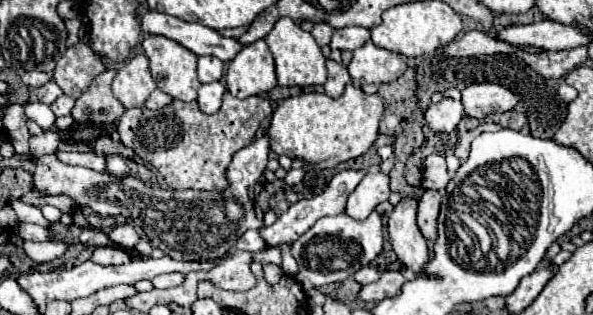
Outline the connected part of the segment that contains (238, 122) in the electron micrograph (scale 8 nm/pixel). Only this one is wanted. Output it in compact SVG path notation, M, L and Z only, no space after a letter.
M229 92L223 94L223 106L217 114L203 114L197 102L173 100L161 110L131 108L125 110L117 124L121 142L131 148L143 162L155 166L169 188L173 190L217 190L227 186L225 170L233 154L249 146L255 138L259 124L271 116L269 100L261 96L235 98Z

